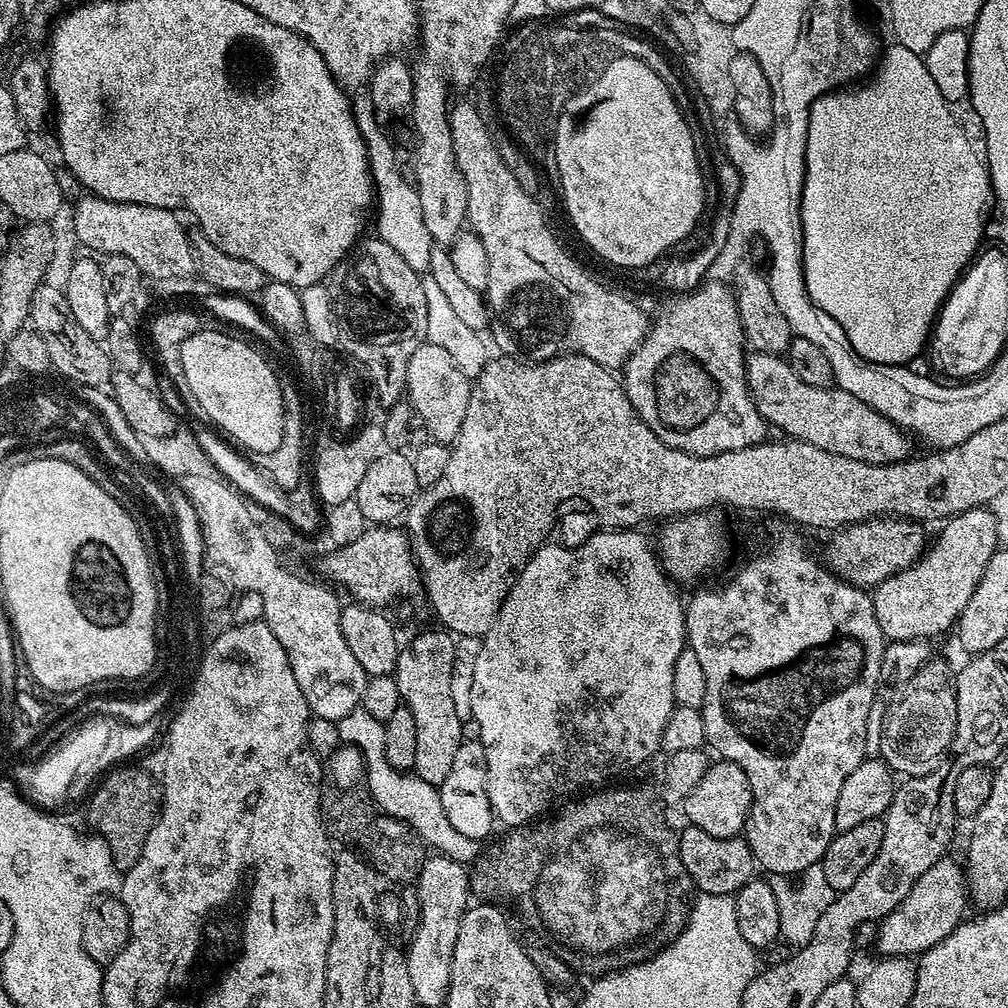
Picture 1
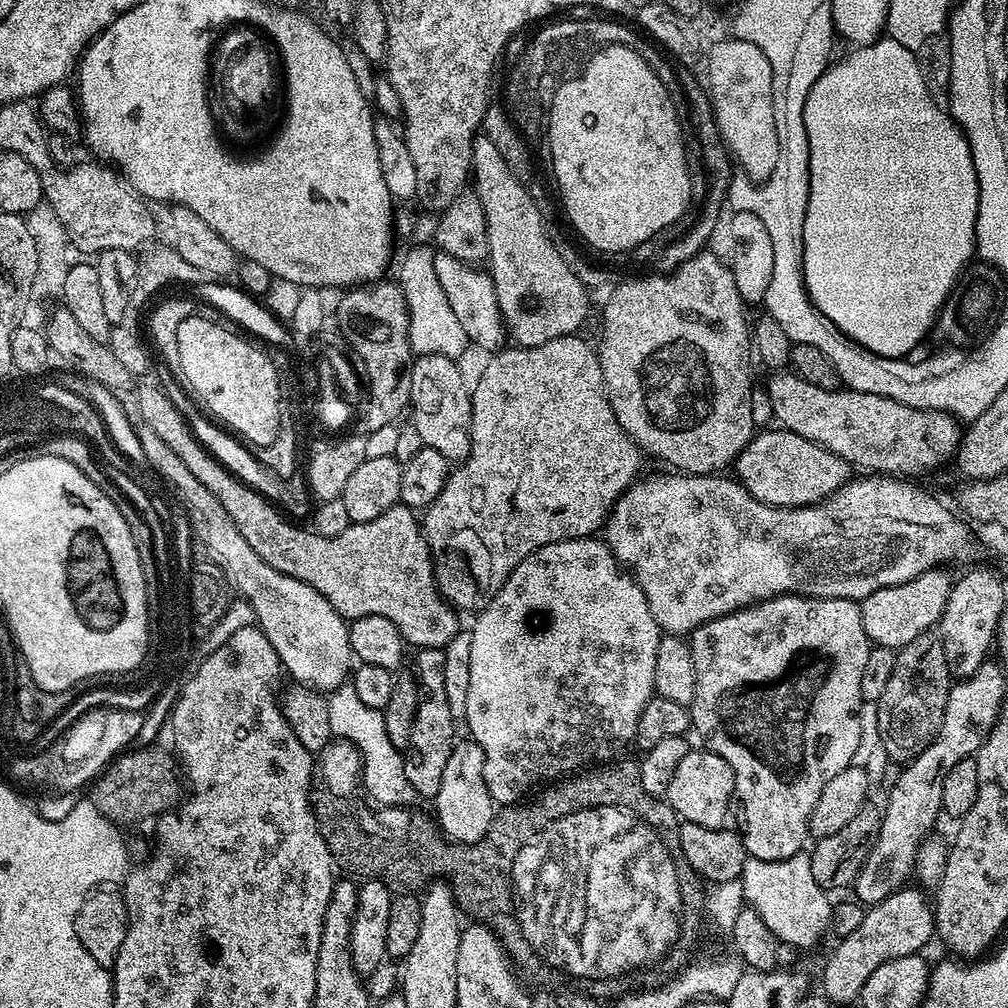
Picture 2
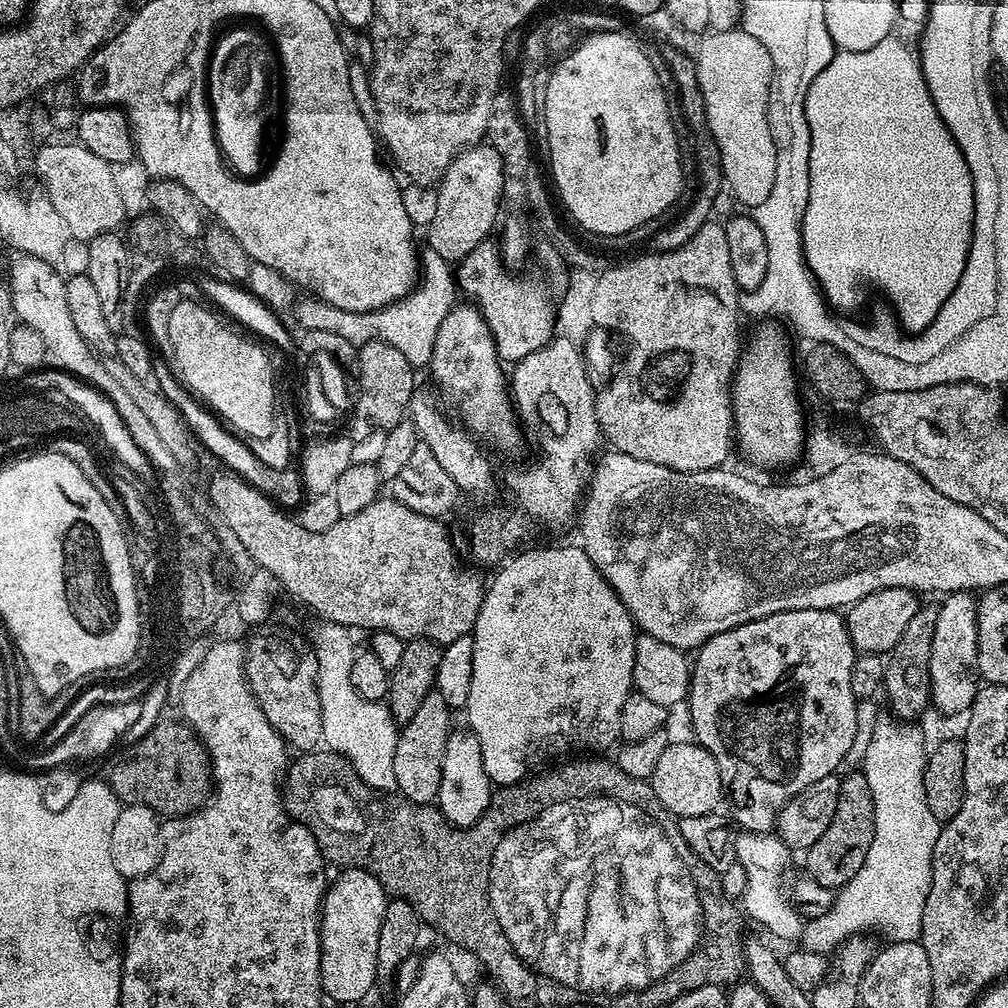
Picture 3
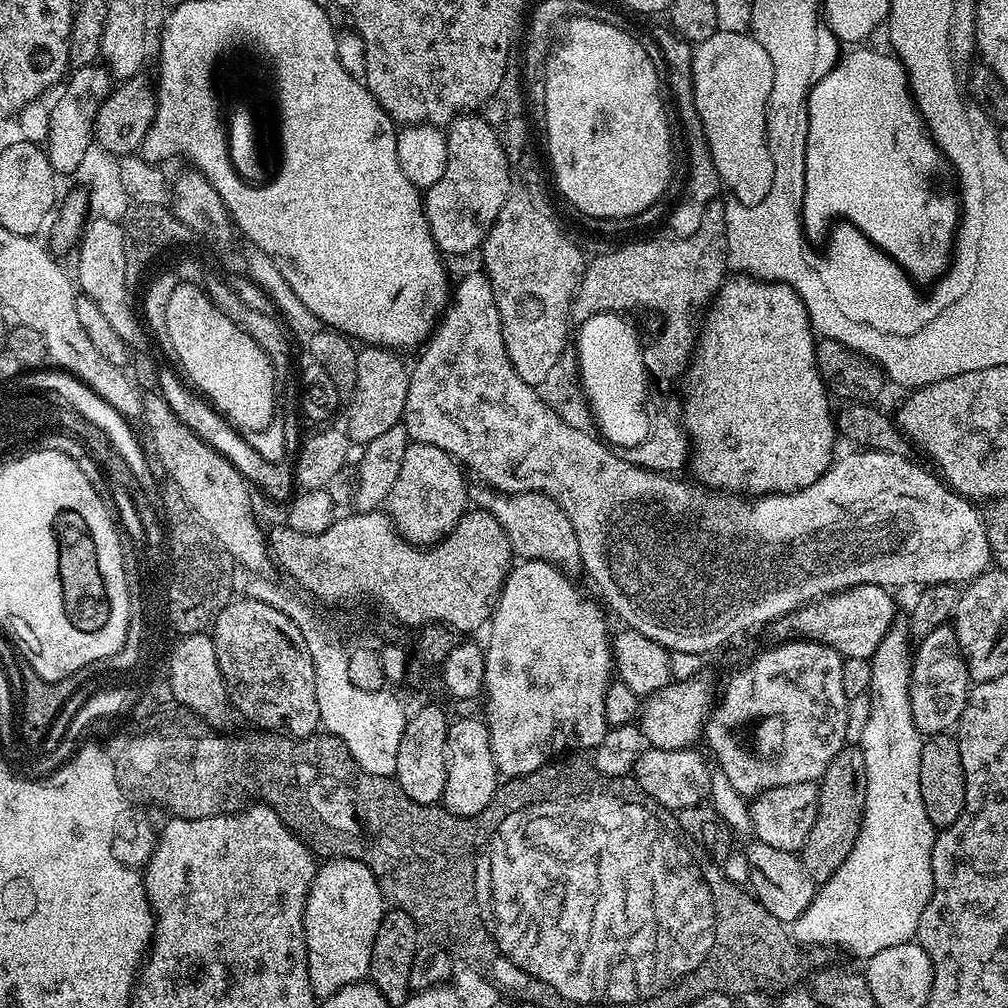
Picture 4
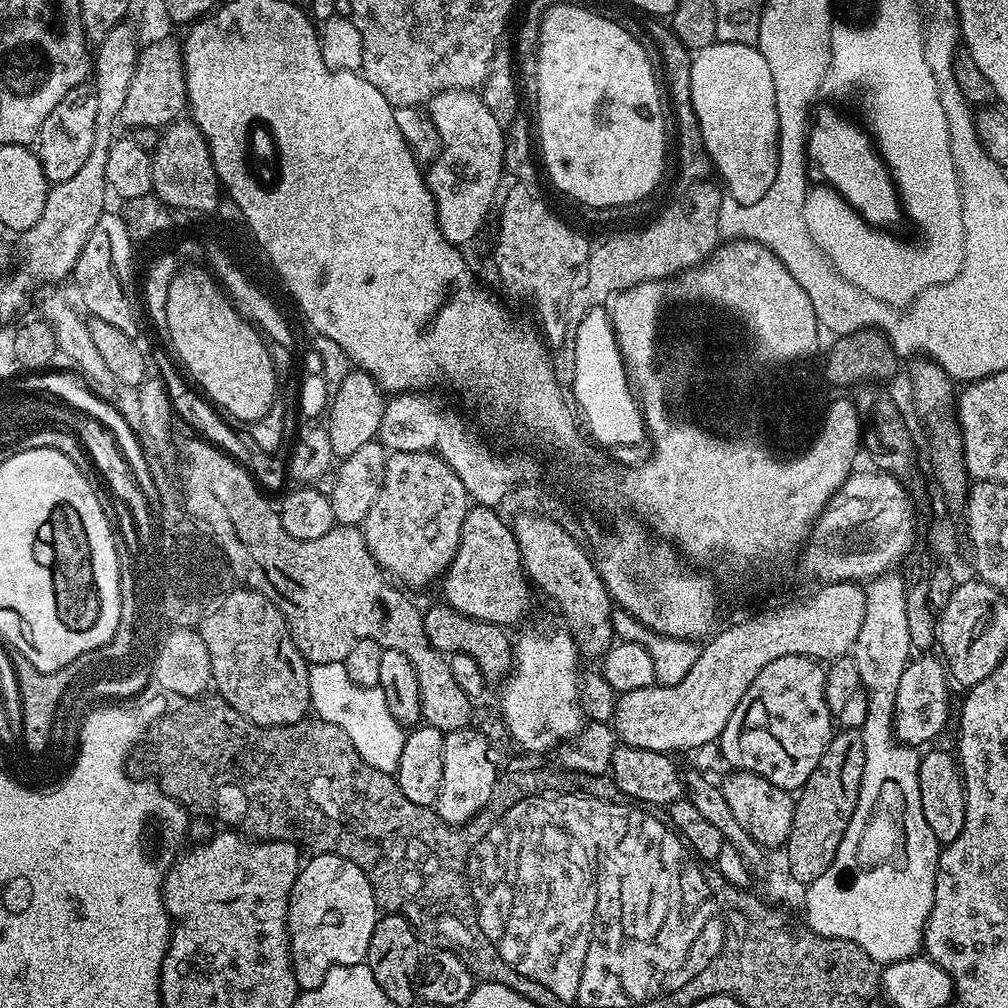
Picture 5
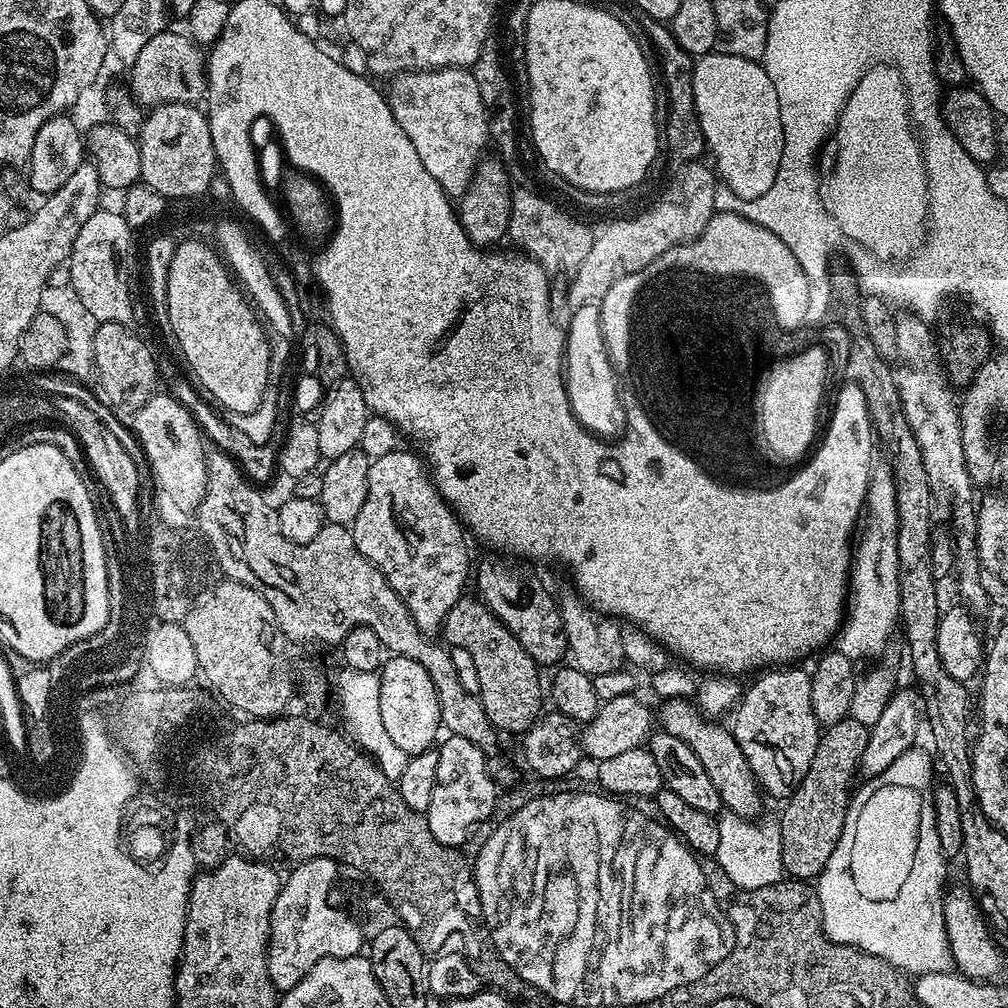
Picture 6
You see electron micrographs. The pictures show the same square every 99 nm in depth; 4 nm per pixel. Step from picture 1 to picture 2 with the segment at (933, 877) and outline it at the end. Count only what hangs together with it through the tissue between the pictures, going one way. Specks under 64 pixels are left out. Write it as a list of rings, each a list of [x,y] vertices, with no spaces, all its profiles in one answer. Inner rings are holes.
[[[905,886],[882,902],[871,905],[865,911],[868,913],[837,942],[836,949],[829,954],[824,964],[824,973],[820,976],[820,984],[824,987],[822,995],[833,1006],[855,1005],[860,999],[866,978],[870,978],[870,974],[874,974],[882,962],[923,953],[923,948],[934,940],[936,914],[933,905],[929,897],[927,900],[923,896],[925,893],[919,887],[912,887]]]

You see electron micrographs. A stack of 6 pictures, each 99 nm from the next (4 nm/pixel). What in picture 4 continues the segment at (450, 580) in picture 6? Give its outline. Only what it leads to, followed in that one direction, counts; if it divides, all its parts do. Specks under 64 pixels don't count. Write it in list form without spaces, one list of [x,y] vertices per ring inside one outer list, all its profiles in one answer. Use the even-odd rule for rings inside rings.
[[[409,443],[398,482],[386,504],[386,511],[405,540],[417,546],[439,544],[462,519],[470,504],[470,484],[464,481],[465,469],[438,446]]]

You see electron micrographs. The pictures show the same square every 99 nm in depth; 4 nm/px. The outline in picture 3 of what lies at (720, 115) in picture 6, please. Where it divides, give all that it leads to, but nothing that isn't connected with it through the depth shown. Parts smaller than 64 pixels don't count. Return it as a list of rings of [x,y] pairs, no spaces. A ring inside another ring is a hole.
[[[735,28],[730,31],[707,33],[694,57],[699,70],[699,89],[702,90],[703,104],[706,106],[707,126],[712,137],[718,142],[719,153],[722,154],[722,166],[727,187],[731,188],[733,199],[742,198],[750,204],[758,204],[766,198],[772,186],[774,172],[773,135],[769,128],[769,92],[773,80],[773,62],[766,46],[746,34],[744,29]]]

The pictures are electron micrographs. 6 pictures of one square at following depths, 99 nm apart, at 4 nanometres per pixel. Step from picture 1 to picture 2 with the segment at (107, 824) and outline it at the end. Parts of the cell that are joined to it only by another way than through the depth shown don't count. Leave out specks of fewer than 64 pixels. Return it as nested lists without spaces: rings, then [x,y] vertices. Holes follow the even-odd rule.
[[[140,748],[137,752],[132,751],[117,755],[96,776],[90,788],[92,803],[98,806],[98,810],[107,820],[117,826],[136,824],[139,820],[151,821],[169,811],[182,796],[182,791],[176,785],[181,783],[182,776],[178,771],[177,761],[171,755],[168,757],[160,748]]]

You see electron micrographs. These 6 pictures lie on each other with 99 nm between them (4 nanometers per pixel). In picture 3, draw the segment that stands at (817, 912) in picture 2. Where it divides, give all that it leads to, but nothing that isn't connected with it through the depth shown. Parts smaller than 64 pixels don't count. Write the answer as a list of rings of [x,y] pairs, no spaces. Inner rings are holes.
[[[740,830],[735,833],[735,856],[739,869],[744,873],[744,894],[742,903],[749,916],[754,918],[760,925],[764,926],[770,933],[782,940],[796,941],[803,935],[803,917],[799,913],[799,909],[792,904],[791,899],[786,893],[786,884],[784,888],[784,876],[790,868],[790,862],[793,851],[780,840],[775,833],[767,832],[750,832]]]

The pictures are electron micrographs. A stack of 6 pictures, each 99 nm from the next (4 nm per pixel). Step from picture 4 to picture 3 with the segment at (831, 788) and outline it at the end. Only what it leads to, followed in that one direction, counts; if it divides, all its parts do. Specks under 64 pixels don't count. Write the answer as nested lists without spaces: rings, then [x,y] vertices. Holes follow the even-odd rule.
[[[849,771],[840,781],[838,790],[838,808],[834,810],[834,818],[830,818],[830,826],[826,826],[826,834],[814,842],[806,850],[808,856],[807,875],[822,886],[839,890],[862,870],[862,862],[866,862],[866,850],[870,850],[870,842],[874,842],[874,798],[870,794],[870,786],[866,782],[863,771]]]

